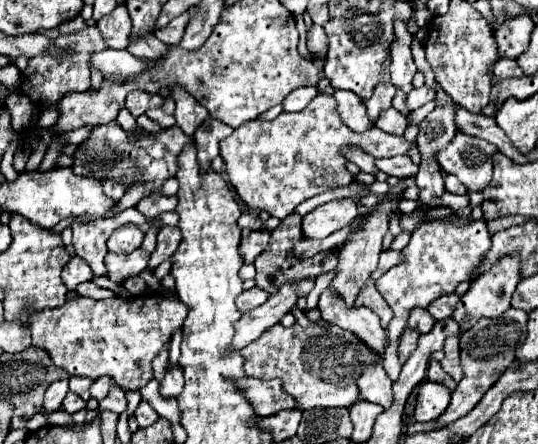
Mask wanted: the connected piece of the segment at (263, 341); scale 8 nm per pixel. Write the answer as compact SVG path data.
M298 322L290 328L284 328L282 324L268 328L258 340L242 350L242 356L246 356L244 372L247 376L282 380L284 392L296 400L296 408L302 412L312 408L352 406L358 398L356 378L366 364L378 362L378 356L374 356L374 352L370 352L354 334L336 326L320 328L318 324L312 324L310 328L302 328Z

